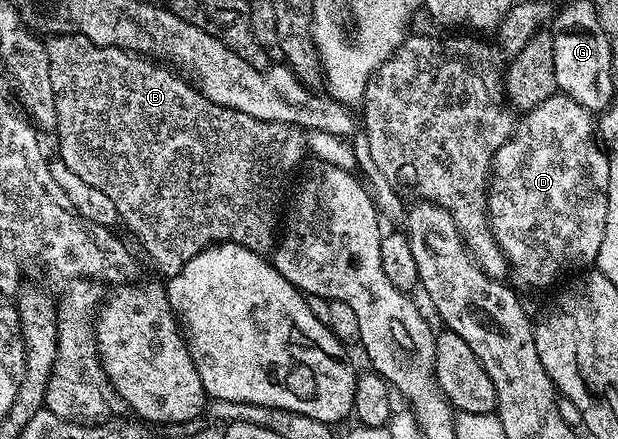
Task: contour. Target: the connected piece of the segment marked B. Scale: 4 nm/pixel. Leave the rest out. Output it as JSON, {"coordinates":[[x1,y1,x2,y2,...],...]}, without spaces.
{"coordinates":[[56,35,46,43,46,52,48,53,48,69,50,70,50,80,52,81,52,93,54,94,54,104,56,105,56,132,58,131,58,151,57,158,64,161,64,165,68,165,68,169,72,169,72,173,76,173,76,177,80,177,80,181,88,181,88,185,92,185,92,189,100,189,100,193,104,193,104,197,109,197,112,205,116,205,118,210,118,218,126,227,142,242,142,247,148,254,154,258,154,263,163,271,163,276,169,277,180,273,180,269,184,269,184,265,188,265,188,261,192,261,192,257,196,257,196,253,205,251,207,247,213,247,216,243,235,243,241,247,247,247,250,251,259,253,273,252,276,246,276,236,280,231,280,219,278,223,278,214,280,216,284,211,284,204,287,202,288,193,286,195,286,182,290,179,290,174,297,169,302,163,302,158,308,155,307,136,304,134,303,128,293,127,290,123,277,123,276,121,260,121,256,117,248,117,248,113,240,113,233,111,231,107,221,107,216,103,210,102,205,95,198,89,197,86,189,78,183,77,177,70,171,69,169,66,163,65,161,62,155,61,153,58,139,55,132,51,121,51,118,47,101,47,92,41,88,41,88,37,83,35]]}

